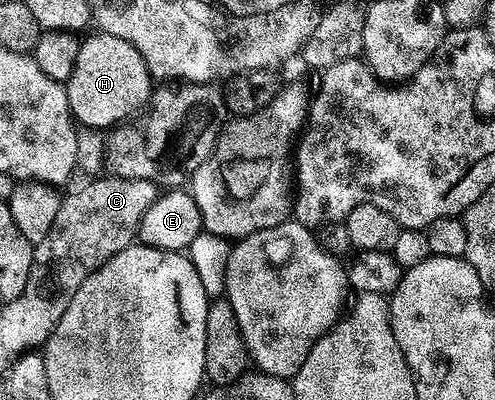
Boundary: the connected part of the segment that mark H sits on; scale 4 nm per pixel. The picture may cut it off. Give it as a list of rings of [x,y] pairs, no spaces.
[[[93,32],[81,42],[75,71],[71,73],[71,79],[64,82],[65,94],[70,111],[84,128],[109,131],[136,118],[148,106],[155,81],[149,75],[143,55],[139,55],[127,39],[119,39],[119,35],[110,33]]]

